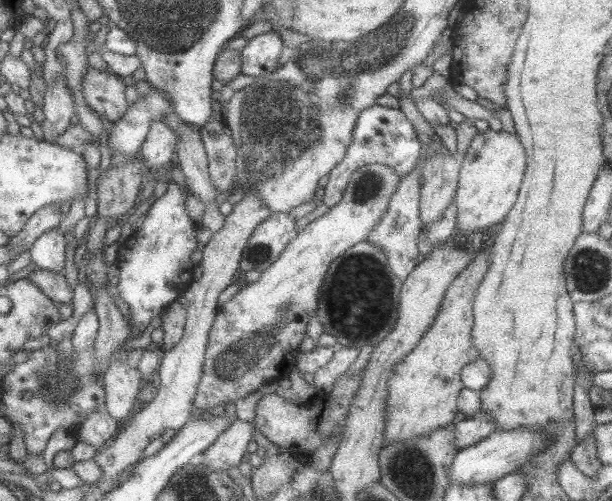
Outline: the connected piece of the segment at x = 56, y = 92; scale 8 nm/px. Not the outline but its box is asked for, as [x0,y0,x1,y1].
[40,72,74,142]

